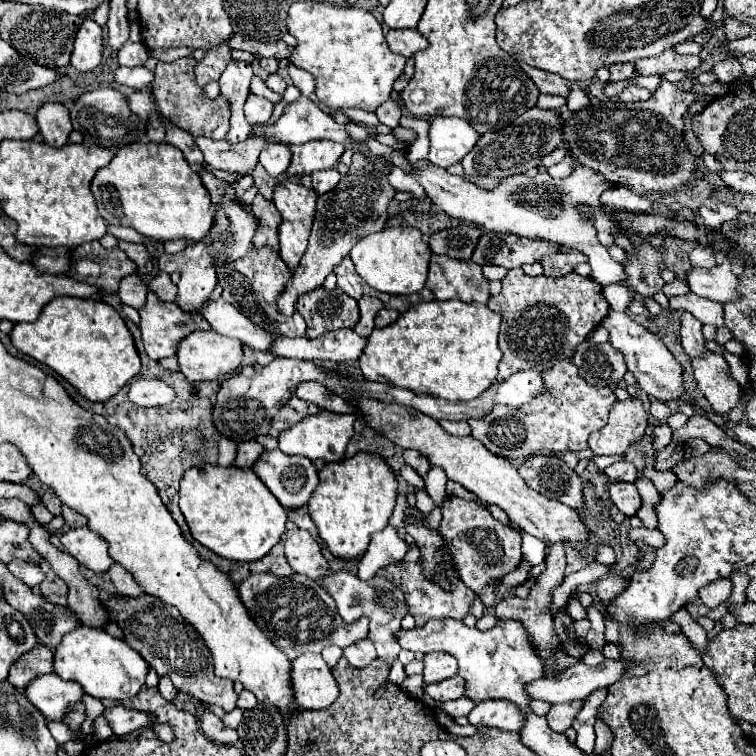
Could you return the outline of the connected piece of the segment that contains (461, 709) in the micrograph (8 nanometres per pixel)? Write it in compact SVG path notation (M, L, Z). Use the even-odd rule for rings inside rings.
M464 696L464 698L460 698L460 700L437 702L435 708L444 710L444 712L452 714L454 718L458 718L458 716L468 716L468 712L472 710L472 706L476 706L476 702L466 700L466 696Z

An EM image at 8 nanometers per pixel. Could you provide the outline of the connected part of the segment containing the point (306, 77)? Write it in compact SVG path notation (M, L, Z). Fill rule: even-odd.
M290 64L290 68L288 68L288 72L290 72L290 76L292 76L294 86L298 86L304 96L308 96L308 94L314 90L314 78L312 78L312 74L308 74L306 70L296 68L296 66L292 66L292 64Z

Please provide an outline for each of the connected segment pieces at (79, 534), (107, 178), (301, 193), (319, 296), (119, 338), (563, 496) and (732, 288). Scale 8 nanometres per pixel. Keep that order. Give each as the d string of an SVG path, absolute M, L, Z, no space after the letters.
M90 528L68 530L60 536L60 542L64 544L66 552L70 552L82 566L96 574L108 572L108 568L114 564L108 554L108 542L96 536L96 532Z
M136 142L122 146L110 164L96 172L92 194L98 212L108 224L130 226L162 242L176 238L198 242L210 232L214 220L210 212L212 202L198 172L190 168L180 148L166 142Z
M296 178L286 180L286 184L278 184L274 188L274 196L272 202L278 208L278 212L282 214L282 222L280 222L280 256L286 262L286 266L292 270L298 266L306 246L308 246L308 236L310 236L310 228L312 228L312 220L314 220L314 210L316 210L316 198L318 194L312 188L302 186Z
M316 288L306 292L298 300L298 312L308 324L308 338L316 338L340 328L352 328L360 318L356 300L344 294L340 288Z
M56 298L48 302L38 316L36 322L16 324L10 332L12 344L26 356L46 364L56 374L60 374L66 382L70 382L78 394L92 402L102 402L112 398L130 378L140 372L140 358L134 348L134 340L130 330L126 328L122 316L108 304L100 300L82 300L82 298Z
M546 454L546 456L532 456L520 464L520 476L532 486L532 490L562 502L574 510L582 508L582 484L578 474L568 468L560 458Z
M722 262L710 270L692 268L688 272L688 286L696 296L726 304L740 298L738 276L732 272L730 262Z

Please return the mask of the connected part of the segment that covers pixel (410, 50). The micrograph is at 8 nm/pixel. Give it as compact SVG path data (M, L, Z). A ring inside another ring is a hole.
M390 30L386 34L386 42L392 52L402 54L406 58L428 48L428 40L418 30Z

